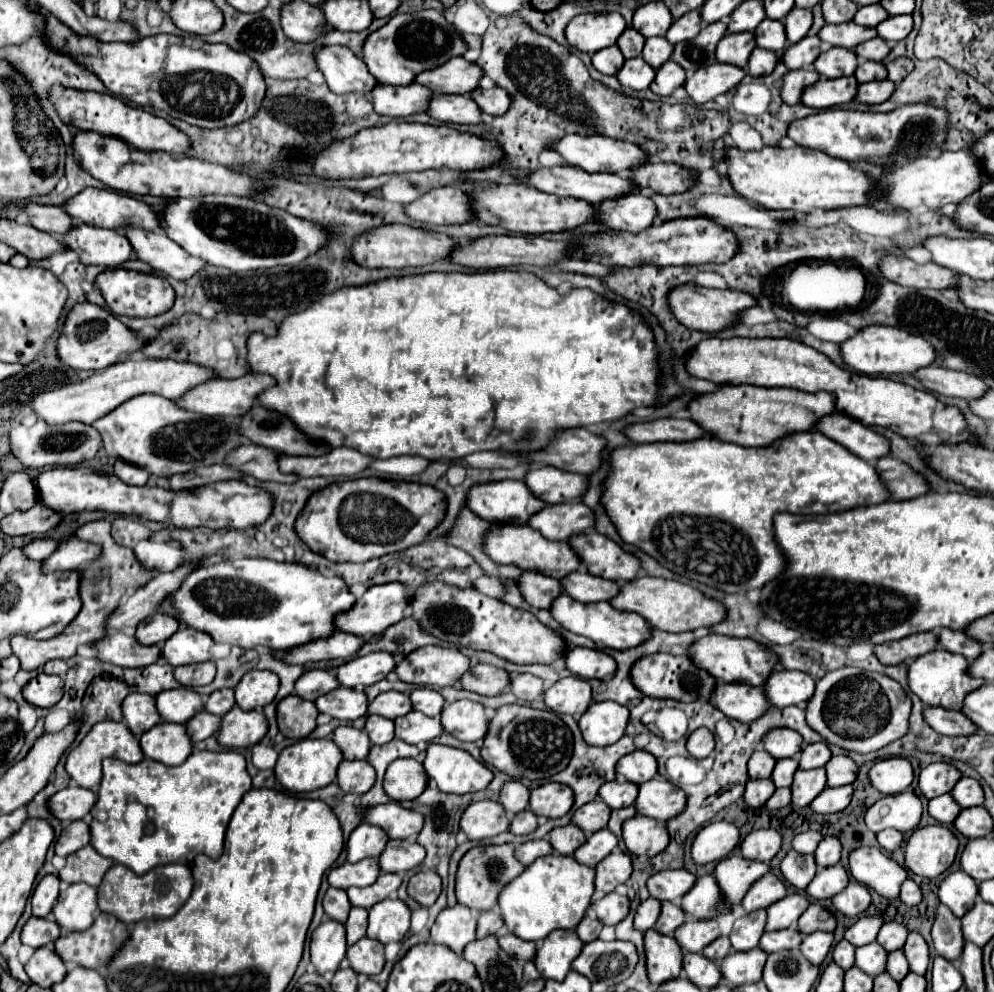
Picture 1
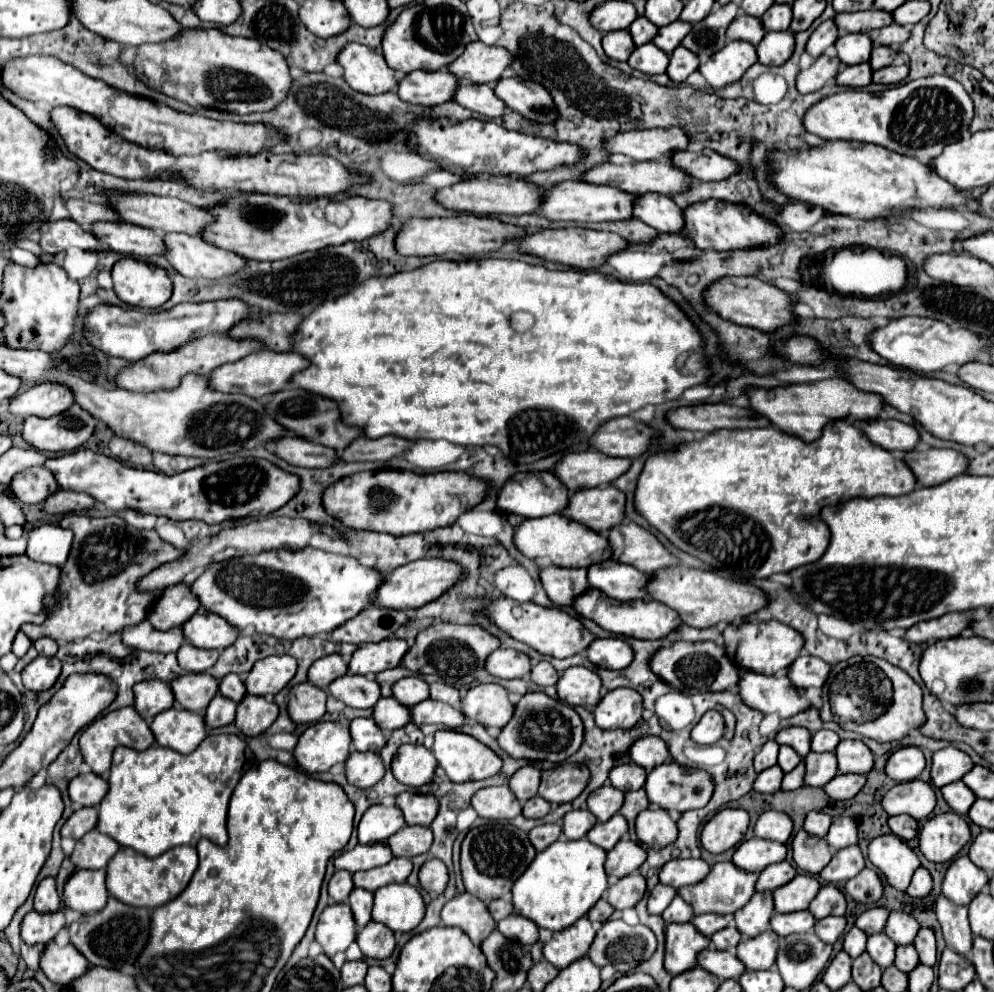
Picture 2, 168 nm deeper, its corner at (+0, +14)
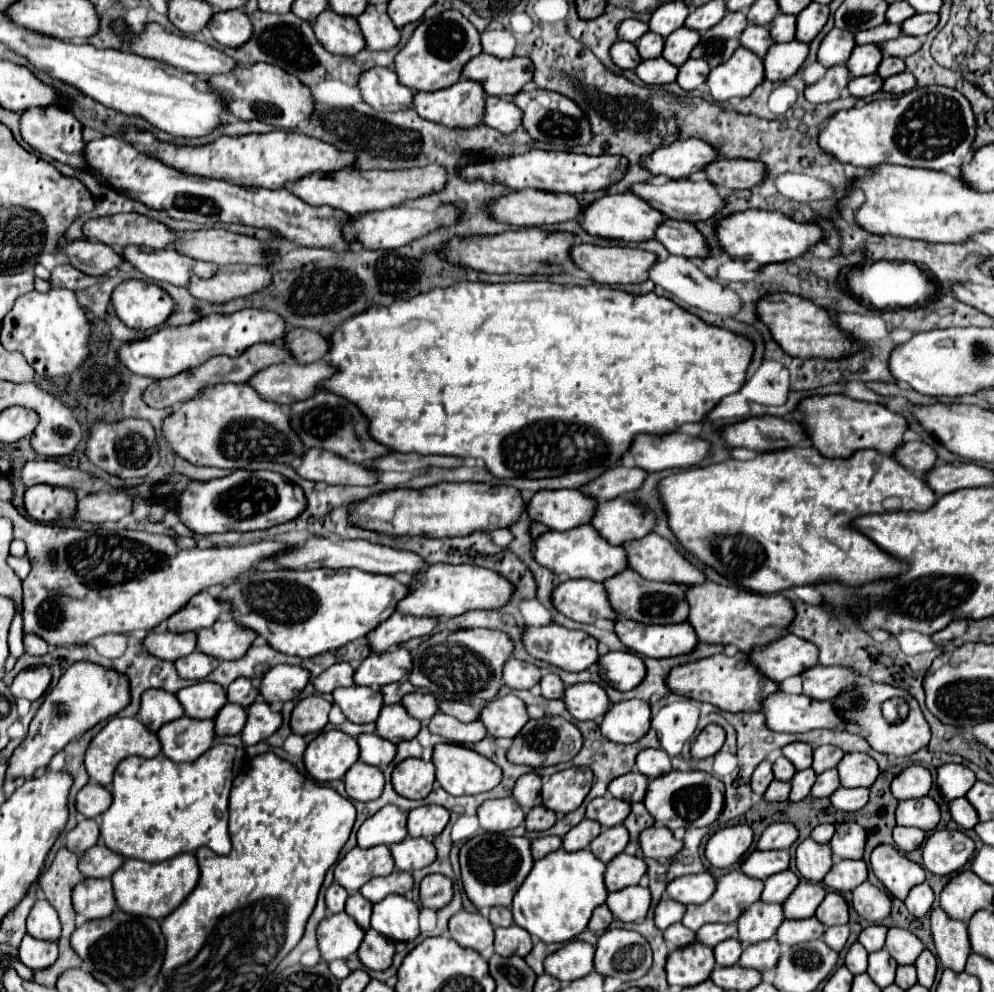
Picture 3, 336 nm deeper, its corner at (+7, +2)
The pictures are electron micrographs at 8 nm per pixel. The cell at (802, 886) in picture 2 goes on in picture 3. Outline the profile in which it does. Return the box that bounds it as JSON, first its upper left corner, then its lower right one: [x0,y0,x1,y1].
[783,880,827,918]

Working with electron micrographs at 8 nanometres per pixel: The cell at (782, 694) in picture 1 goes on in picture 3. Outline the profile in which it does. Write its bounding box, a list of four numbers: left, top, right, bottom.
[801,666,859,700]

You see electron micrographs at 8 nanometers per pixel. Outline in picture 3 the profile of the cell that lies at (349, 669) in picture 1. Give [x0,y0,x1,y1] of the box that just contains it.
[353,646,411,688]

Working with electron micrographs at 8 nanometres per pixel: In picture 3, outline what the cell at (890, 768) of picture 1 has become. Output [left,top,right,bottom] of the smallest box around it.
[891,764,933,800]

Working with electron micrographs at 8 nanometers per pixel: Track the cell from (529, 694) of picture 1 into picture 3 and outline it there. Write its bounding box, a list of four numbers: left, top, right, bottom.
[539,674,565,698]

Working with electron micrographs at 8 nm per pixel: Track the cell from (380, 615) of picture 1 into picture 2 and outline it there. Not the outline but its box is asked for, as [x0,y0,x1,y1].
[376,558,464,610]

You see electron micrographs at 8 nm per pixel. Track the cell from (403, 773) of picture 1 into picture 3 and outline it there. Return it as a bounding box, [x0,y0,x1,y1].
[391,758,435,800]

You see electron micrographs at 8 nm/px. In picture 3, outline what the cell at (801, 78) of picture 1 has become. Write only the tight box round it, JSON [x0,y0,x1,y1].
[803,64,851,104]

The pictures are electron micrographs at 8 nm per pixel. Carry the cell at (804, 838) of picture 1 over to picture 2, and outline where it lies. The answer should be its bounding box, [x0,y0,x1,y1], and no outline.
[804,812,832,838]

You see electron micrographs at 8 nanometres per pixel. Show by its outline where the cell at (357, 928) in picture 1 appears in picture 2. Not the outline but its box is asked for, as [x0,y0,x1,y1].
[350,888,372,930]

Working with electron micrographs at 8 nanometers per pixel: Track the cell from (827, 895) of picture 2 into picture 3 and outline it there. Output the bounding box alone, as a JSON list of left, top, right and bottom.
[815,892,849,926]

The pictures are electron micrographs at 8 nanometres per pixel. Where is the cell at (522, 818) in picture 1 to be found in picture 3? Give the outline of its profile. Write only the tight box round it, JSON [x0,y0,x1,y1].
[525,806,555,832]

